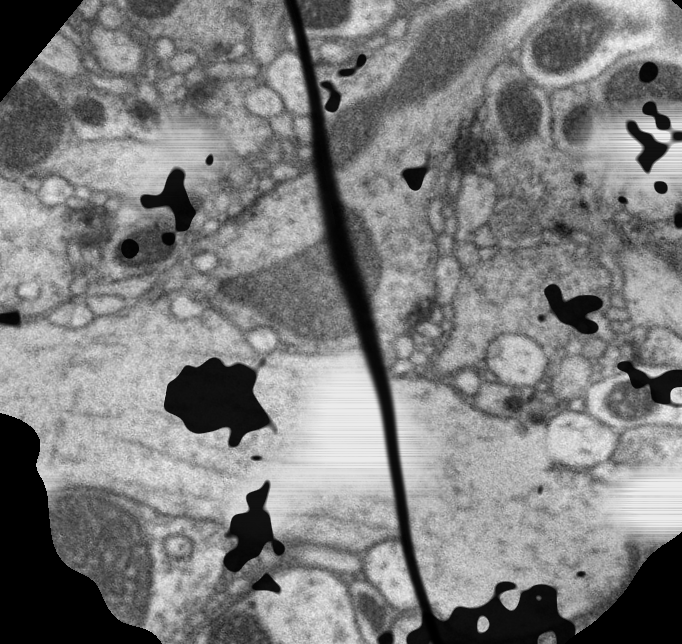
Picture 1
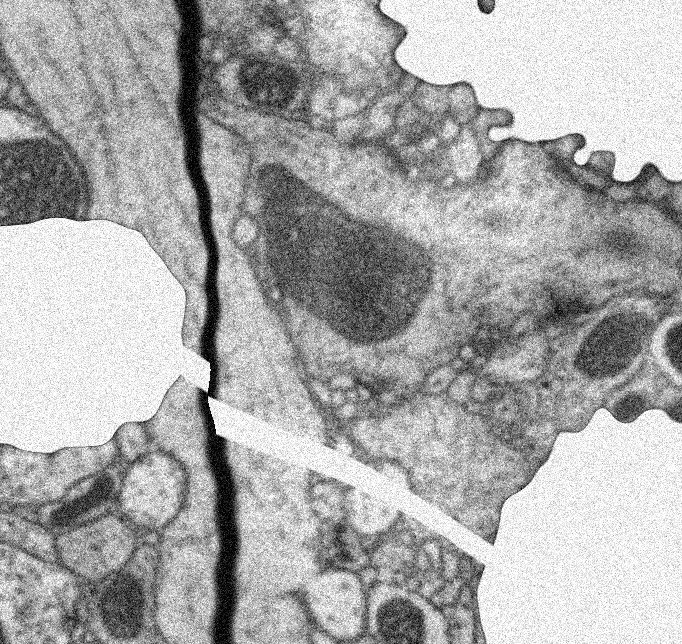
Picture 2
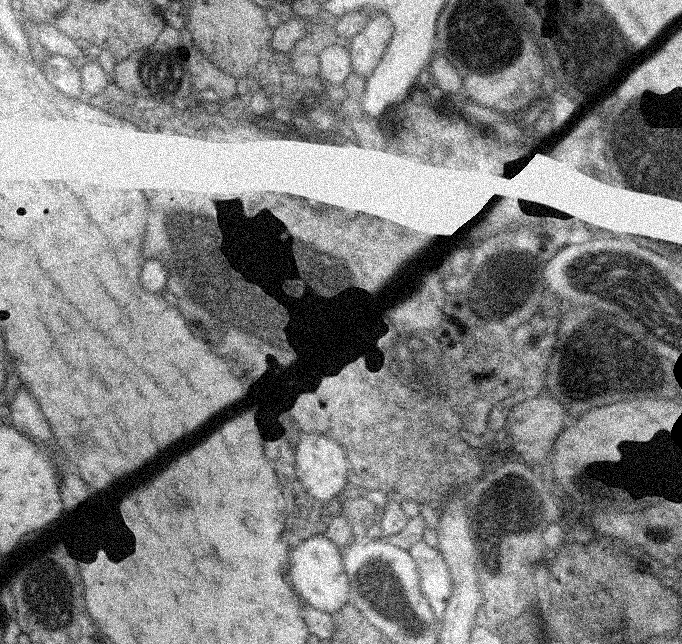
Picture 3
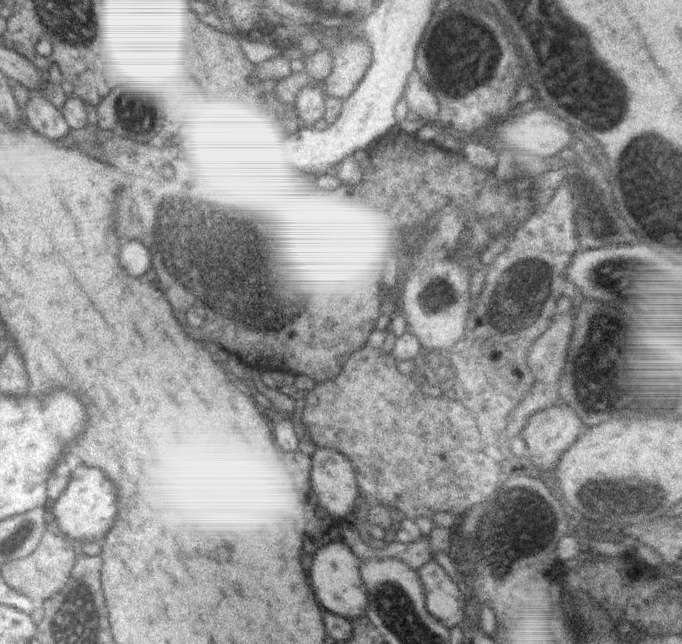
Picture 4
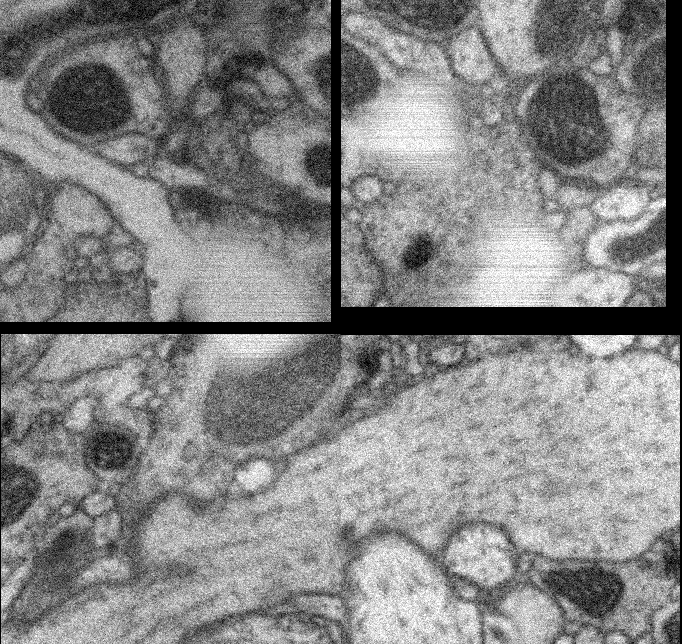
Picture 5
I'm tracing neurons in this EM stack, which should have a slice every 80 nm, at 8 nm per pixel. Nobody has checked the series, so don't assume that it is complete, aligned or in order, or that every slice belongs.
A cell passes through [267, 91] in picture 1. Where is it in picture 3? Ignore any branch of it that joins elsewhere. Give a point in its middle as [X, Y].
[336, 65]

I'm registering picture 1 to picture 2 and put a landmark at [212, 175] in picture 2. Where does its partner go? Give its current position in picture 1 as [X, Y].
[193, 340]

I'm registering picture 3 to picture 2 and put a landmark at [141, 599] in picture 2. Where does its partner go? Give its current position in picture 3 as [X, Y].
[68, 590]

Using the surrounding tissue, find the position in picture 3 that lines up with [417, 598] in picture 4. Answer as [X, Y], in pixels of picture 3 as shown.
[405, 582]

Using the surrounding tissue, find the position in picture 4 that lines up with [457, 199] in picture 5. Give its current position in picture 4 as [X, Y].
[413, 433]

